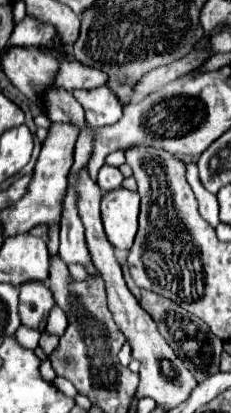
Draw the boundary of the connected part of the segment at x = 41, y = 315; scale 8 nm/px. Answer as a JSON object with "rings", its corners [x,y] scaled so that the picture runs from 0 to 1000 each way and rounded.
{"rings":[[[113,680],[87,695],[95,787],[156,797],[156,801],[182,801],[225,738],[234,738],[234,719],[190,680]]]}

